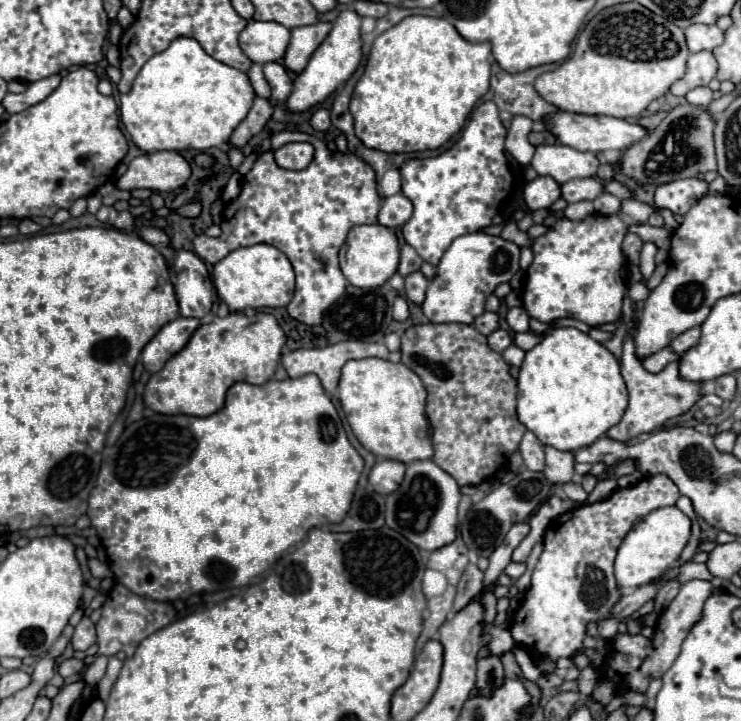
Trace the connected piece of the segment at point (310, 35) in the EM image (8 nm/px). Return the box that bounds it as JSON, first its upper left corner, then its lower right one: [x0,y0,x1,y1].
[284,21,330,75]

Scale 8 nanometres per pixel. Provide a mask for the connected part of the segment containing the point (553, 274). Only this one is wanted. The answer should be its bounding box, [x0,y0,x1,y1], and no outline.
[522,215,628,327]

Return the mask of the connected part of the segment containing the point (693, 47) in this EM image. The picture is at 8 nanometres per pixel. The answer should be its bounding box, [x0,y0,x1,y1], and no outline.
[686,25,724,53]

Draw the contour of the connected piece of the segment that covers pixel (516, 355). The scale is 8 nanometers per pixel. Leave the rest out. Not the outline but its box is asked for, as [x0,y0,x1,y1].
[502,345,524,367]

